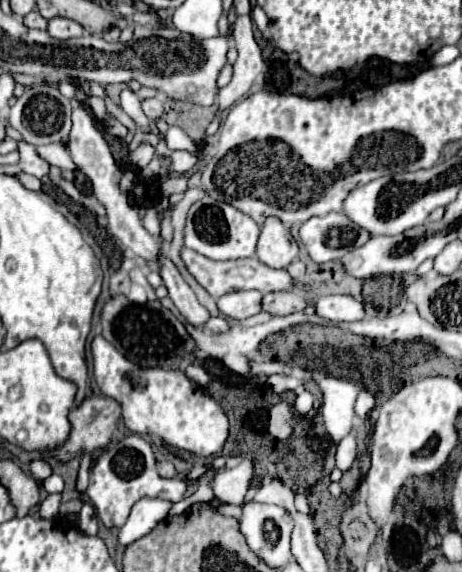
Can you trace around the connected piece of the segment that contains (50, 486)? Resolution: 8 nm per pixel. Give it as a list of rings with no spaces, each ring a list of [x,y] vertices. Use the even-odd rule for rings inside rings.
[[[53,473],[42,482],[42,486],[48,493],[61,493],[64,489],[64,480],[60,475]]]

